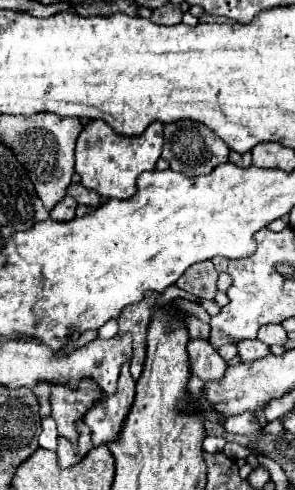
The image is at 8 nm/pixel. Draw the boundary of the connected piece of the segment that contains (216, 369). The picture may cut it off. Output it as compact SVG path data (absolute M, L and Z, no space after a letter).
M191 338L187 344L189 360L191 360L191 370L201 378L201 380L217 380L223 376L227 362L217 354L217 350L211 346L209 340L205 338Z

